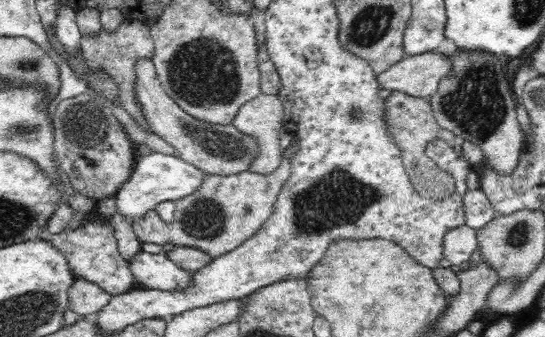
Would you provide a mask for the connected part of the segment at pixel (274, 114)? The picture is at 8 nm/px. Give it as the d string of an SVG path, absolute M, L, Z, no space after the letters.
M260 93L239 108L232 123L258 145L258 152L247 170L272 174L283 161L282 154L278 152L283 124L282 104L278 98Z

